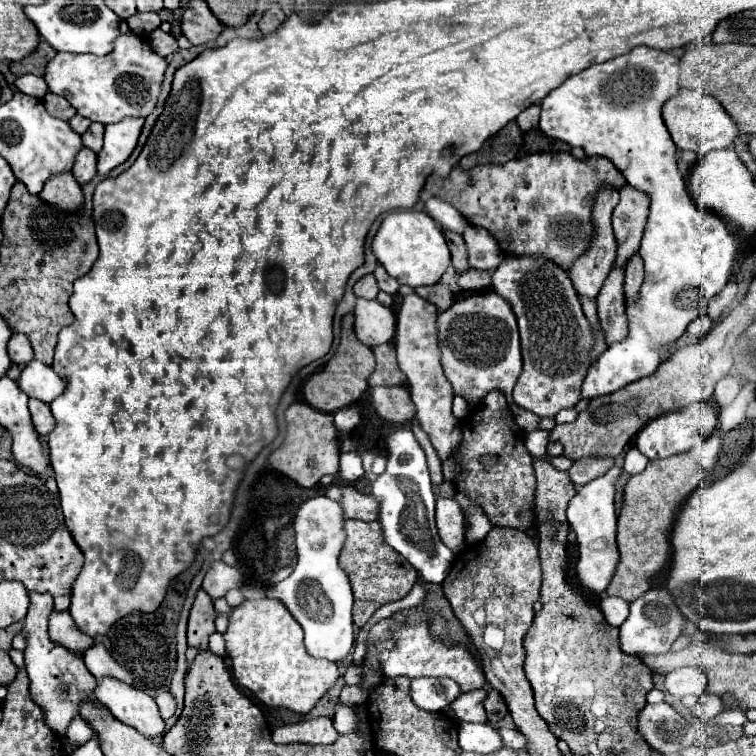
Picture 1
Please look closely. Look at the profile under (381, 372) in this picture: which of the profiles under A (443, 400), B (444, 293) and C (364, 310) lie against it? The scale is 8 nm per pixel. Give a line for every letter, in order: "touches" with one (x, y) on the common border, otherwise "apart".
A: touches (398, 364)
B: apart
C: touches (381, 343)

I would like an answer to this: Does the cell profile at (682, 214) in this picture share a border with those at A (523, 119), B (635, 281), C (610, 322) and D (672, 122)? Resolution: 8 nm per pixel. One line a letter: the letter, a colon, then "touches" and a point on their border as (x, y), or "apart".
A: touches (539, 115)
B: touches (643, 276)
C: touches (626, 325)
D: touches (665, 124)

